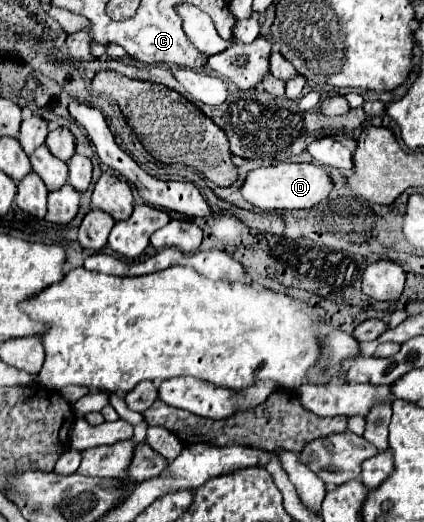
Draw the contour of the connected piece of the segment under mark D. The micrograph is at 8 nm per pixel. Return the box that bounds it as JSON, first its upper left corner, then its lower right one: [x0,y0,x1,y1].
[240,162,332,210]

